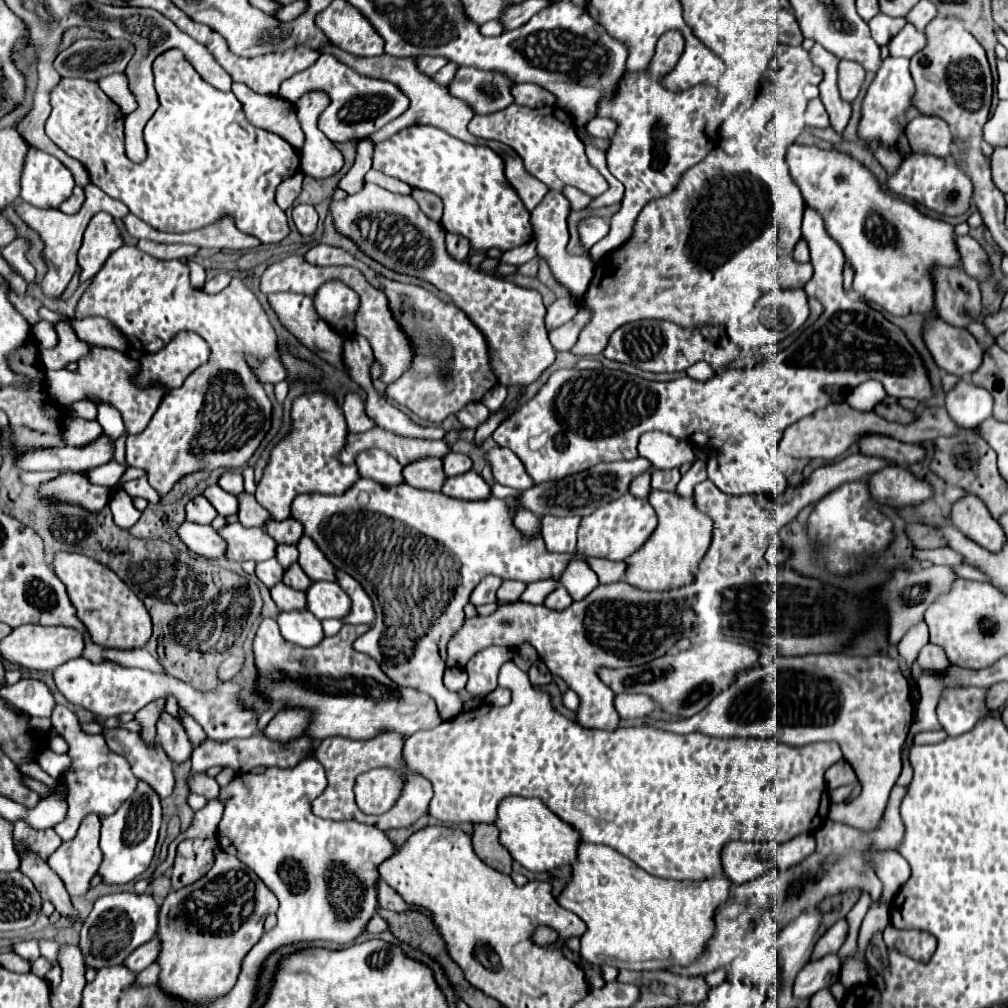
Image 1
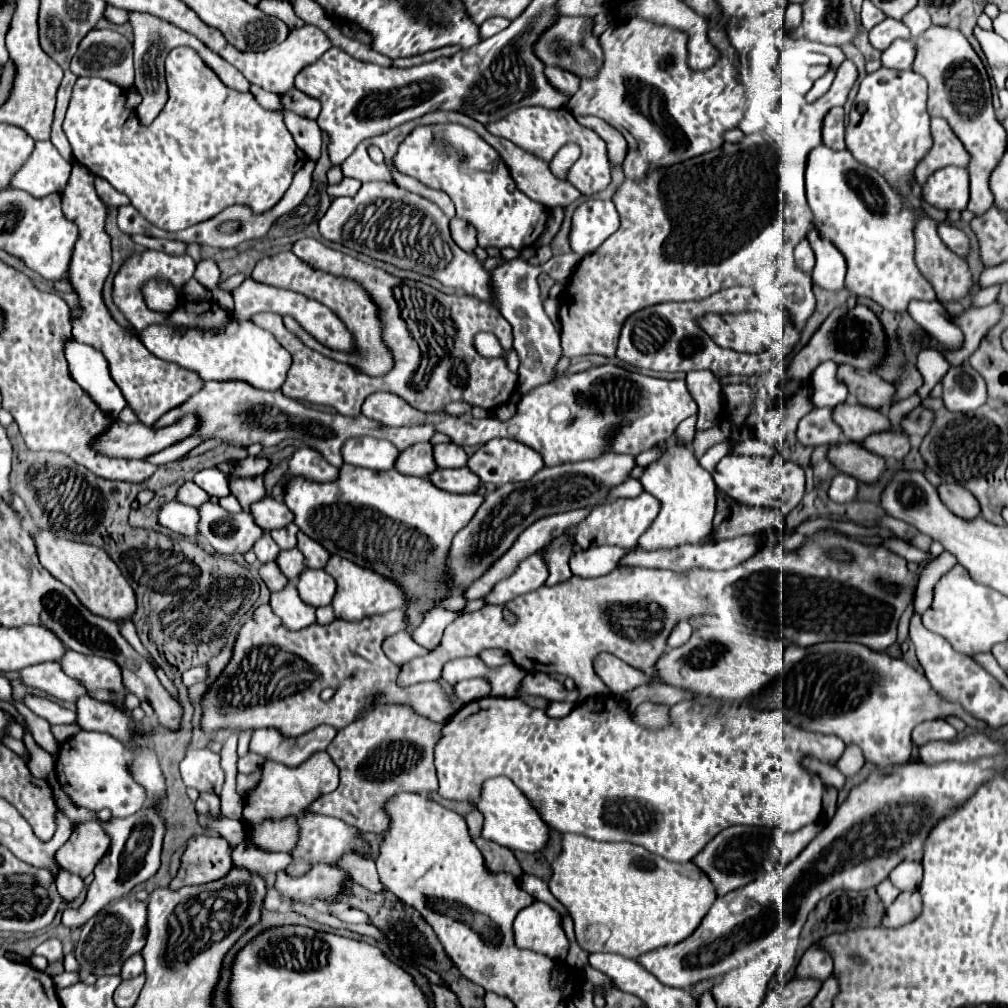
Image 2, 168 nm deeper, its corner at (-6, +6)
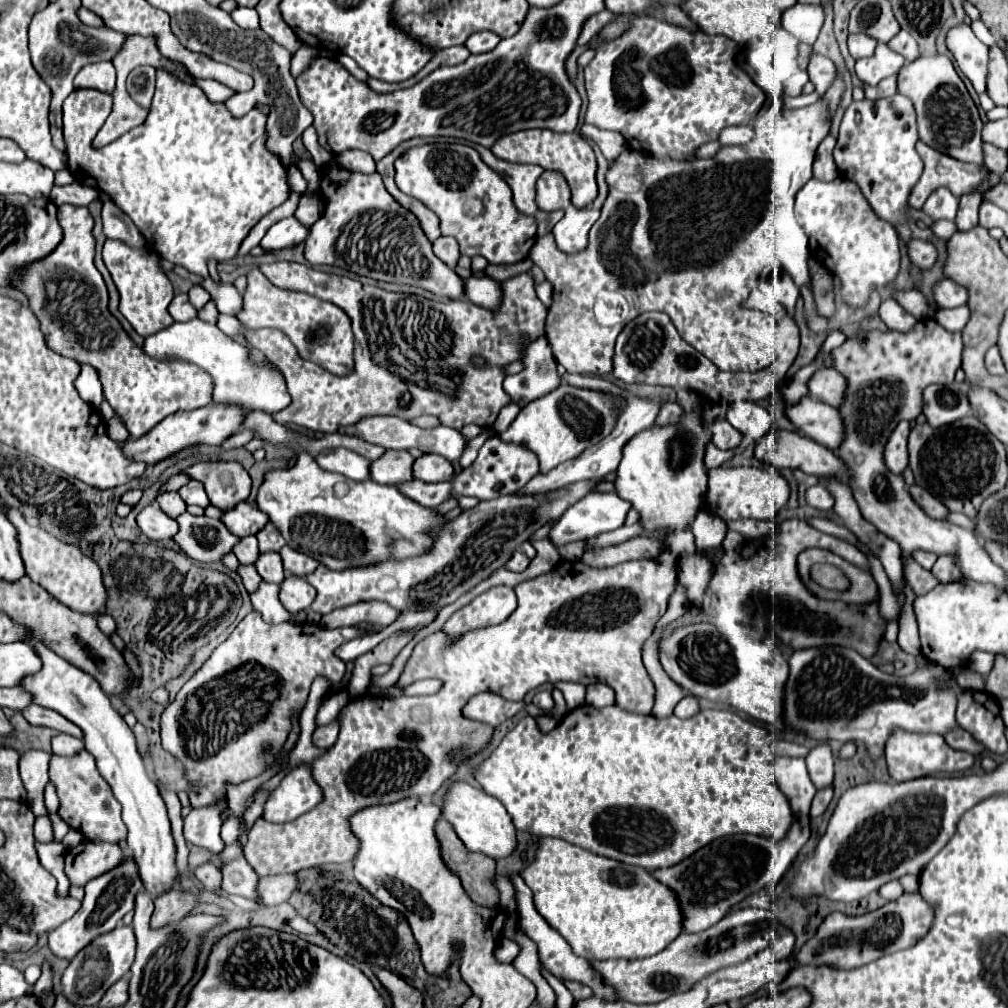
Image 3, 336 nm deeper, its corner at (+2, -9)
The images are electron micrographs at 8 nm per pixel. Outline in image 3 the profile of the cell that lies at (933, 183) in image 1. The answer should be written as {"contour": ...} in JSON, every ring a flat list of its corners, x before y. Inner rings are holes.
{"contour":[[945,187,933,191,929,195,929,199,925,201,923,205,923,211,933,219,949,219,953,221,955,219,955,213,957,213,957,207,959,207,959,199]]}

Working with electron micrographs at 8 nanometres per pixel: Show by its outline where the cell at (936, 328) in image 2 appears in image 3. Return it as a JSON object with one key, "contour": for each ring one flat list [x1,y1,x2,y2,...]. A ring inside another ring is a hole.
{"contour":[[887,297,881,307,879,307,879,317,883,319,883,323,889,327,889,329,895,329,895,331,909,331,917,321,913,315,909,315,895,299]]}

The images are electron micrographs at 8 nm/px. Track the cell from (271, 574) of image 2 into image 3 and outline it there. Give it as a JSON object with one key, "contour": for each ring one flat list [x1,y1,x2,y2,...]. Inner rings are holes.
{"contour":[[239,565,237,573,239,573,239,577,241,577,241,581,243,581,243,585,245,585,245,589,247,589,249,593,253,593,253,591,257,589,257,585,261,583,261,577,259,577,259,573,255,571,255,567]]}

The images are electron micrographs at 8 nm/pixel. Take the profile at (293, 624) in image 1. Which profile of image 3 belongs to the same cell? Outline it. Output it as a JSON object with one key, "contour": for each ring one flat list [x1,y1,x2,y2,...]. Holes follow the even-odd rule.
{"contour":[[259,583,257,591,251,593,253,609,263,615,267,623,283,623,291,621,291,613,285,611,285,607,279,601,279,587,275,583]]}

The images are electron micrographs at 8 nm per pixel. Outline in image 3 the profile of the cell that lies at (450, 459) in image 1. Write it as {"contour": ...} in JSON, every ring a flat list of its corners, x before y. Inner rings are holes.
{"contour":[[421,455,413,463,413,477,421,479,425,483,435,483,435,481,449,481,453,475,453,465,439,455]]}

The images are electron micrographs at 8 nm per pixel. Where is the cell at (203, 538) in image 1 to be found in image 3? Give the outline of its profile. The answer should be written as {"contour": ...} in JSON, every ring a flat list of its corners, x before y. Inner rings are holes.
{"contour":[[149,503,139,511,137,525,151,541,167,541,177,533,177,521,165,515,157,503]]}

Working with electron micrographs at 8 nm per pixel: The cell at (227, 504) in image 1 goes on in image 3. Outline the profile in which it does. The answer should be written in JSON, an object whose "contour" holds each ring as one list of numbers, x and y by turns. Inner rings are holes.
{"contour":[[187,481,179,489,179,495,187,505,199,505,199,507,209,505,209,499,207,499,207,493,203,489,203,483,199,483,199,481]]}

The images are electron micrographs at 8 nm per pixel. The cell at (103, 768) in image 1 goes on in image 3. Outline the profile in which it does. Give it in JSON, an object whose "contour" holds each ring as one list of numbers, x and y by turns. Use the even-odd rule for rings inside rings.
{"contour":[[81,751,73,757,53,755,49,761,49,779,57,785,57,795,61,799,61,819,69,827,81,831,87,841,121,843,127,839,127,827,121,819,121,805,113,797,113,791,107,781,97,771,95,759,93,755,89,755,89,751]]}

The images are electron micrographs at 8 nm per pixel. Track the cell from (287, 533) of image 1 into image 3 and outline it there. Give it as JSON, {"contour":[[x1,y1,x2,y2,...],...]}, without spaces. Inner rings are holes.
{"contour":[[247,501,237,503,237,507,223,511,223,515,221,515,221,523,225,523,225,527,237,537,257,535,267,525,267,521,269,521,269,517]]}

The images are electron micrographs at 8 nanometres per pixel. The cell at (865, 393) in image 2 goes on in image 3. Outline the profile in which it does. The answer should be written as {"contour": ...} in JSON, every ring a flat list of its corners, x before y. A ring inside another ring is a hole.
{"contour":[[823,367,819,371,813,373,813,377,807,383,809,387,809,395,829,403,831,407,839,407,843,403,843,395,845,395,845,379,841,373,837,373,835,369]]}

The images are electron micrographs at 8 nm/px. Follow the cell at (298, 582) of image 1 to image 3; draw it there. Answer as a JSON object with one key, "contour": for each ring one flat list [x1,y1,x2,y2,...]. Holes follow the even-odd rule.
{"contour":[[263,553,255,563,259,575,267,583,281,583,285,579,285,569,279,553]]}

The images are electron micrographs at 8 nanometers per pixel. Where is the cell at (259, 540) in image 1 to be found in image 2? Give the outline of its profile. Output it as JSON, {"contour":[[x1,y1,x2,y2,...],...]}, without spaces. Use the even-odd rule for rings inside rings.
{"contour":[[205,502,199,508,199,514,199,534,219,554,245,554,265,534,265,530,255,524,249,512,229,514,219,504]]}

